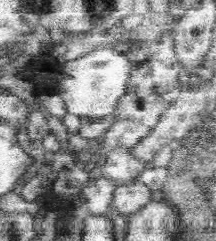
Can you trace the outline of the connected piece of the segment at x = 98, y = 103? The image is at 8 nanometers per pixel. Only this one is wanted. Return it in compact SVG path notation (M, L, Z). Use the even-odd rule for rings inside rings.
M100 47L74 60L74 68L67 65L66 68L58 68L58 74L62 76L58 81L58 94L65 101L67 112L79 117L87 116L91 120L109 117L110 112L114 110L116 100L126 92L129 73L134 69L134 64L128 60L129 58L118 53L113 48ZM70 70L74 70L74 76L68 74Z

